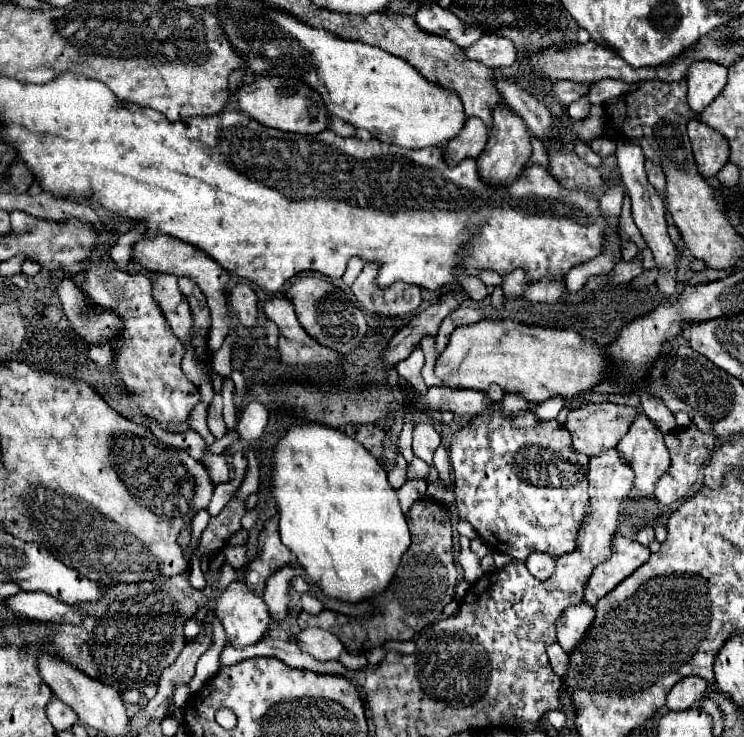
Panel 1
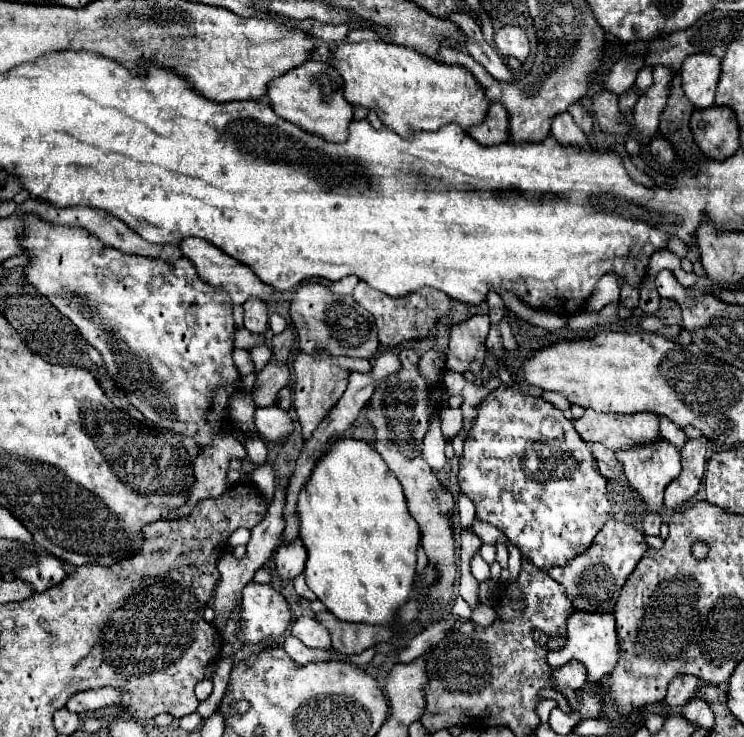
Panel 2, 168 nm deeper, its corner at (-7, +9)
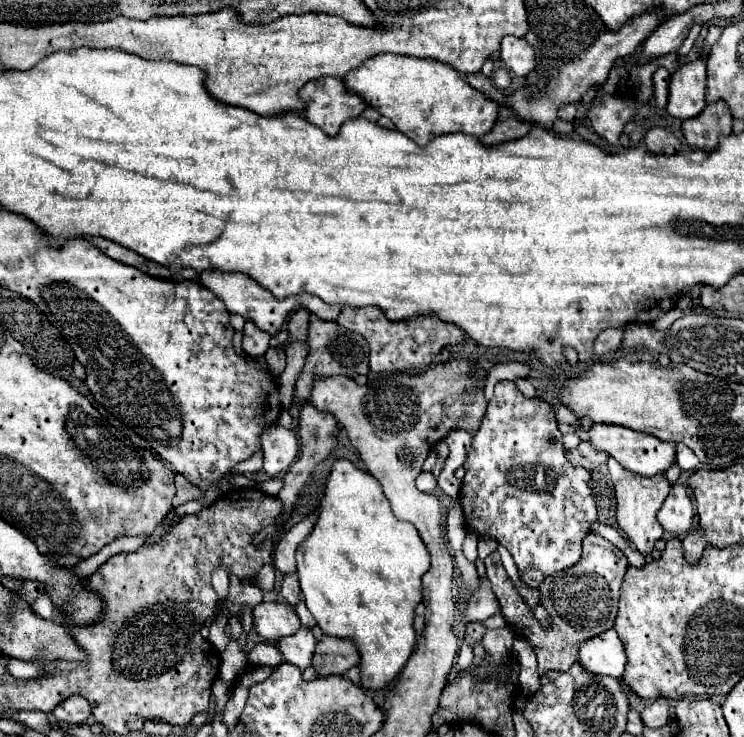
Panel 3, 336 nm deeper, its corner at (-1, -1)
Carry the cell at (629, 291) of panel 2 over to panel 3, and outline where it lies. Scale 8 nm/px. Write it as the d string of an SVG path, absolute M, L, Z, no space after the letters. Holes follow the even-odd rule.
M616 327L616 329L606 329L598 335L598 339L594 343L594 355L598 357L598 361L606 361L608 355L620 347L622 331L624 331L624 327Z

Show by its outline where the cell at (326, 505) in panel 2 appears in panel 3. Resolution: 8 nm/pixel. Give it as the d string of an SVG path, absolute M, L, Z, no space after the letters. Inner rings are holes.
M350 461L334 463L326 493L318 507L318 521L296 551L300 587L308 611L314 615L318 627L338 639L350 639L360 653L360 685L368 691L386 689L402 671L404 663L416 647L414 611L422 601L422 575L430 567L430 555L412 523L394 517L388 499L380 491L380 483L372 475L356 469Z

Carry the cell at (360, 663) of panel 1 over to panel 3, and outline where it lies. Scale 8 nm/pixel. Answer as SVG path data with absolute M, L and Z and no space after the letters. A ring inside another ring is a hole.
M258 643L254 649L248 651L248 661L252 665L272 665L272 667L276 667L276 665L280 665L282 659L280 659L280 653L276 651L274 645Z

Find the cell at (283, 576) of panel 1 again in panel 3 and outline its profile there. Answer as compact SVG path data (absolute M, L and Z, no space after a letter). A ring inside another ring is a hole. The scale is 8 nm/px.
M310 511L302 521L298 521L296 525L292 525L290 531L286 531L276 547L274 547L274 567L280 571L280 573L292 573L296 571L296 559L294 559L294 553L296 553L296 547L310 535L314 523L316 523L316 511Z

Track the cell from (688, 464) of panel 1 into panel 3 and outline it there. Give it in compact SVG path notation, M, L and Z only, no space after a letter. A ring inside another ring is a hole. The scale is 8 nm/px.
M672 485L670 495L666 497L664 505L658 511L658 521L664 527L666 533L672 533L674 537L682 539L694 523L694 507L688 497L688 487L684 485Z

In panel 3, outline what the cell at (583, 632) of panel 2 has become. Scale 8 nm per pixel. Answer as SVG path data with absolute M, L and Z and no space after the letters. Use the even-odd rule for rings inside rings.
M614 629L604 631L596 639L590 639L580 647L578 663L594 675L622 677L626 667L626 649Z

